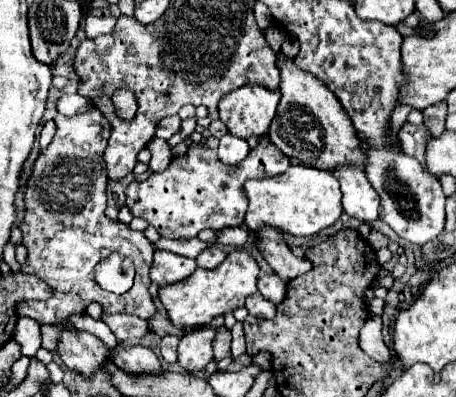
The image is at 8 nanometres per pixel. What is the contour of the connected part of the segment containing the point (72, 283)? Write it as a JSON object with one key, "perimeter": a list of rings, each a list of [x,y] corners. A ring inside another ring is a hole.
{"perimeter":[[[91,108],[91,110],[77,114],[77,116],[71,116],[71,118],[59,114],[55,118],[55,124],[57,124],[57,132],[53,136],[53,142],[49,144],[47,150],[43,150],[39,154],[35,168],[33,168],[33,174],[31,174],[31,180],[27,182],[25,218],[23,218],[23,224],[19,226],[23,232],[23,246],[29,252],[25,264],[21,266],[21,272],[39,276],[43,282],[47,282],[51,286],[53,294],[49,300],[45,301],[19,302],[17,312],[19,312],[19,316],[29,316],[41,324],[59,324],[59,322],[69,320],[75,314],[83,314],[91,302],[97,302],[97,304],[101,304],[105,314],[125,312],[125,314],[135,314],[139,318],[149,320],[157,312],[153,298],[149,294],[149,284],[151,284],[149,268],[153,262],[155,246],[143,232],[129,228],[129,224],[125,224],[125,222],[111,220],[105,214],[105,208],[107,208],[107,172],[105,172],[105,164],[103,164],[103,152],[107,148],[107,142],[109,142],[113,128],[99,108]],[[113,252],[119,252],[121,256],[131,258],[135,264],[135,270],[137,270],[135,284],[125,294],[107,292],[95,280],[95,266],[103,258],[109,258]]]}

